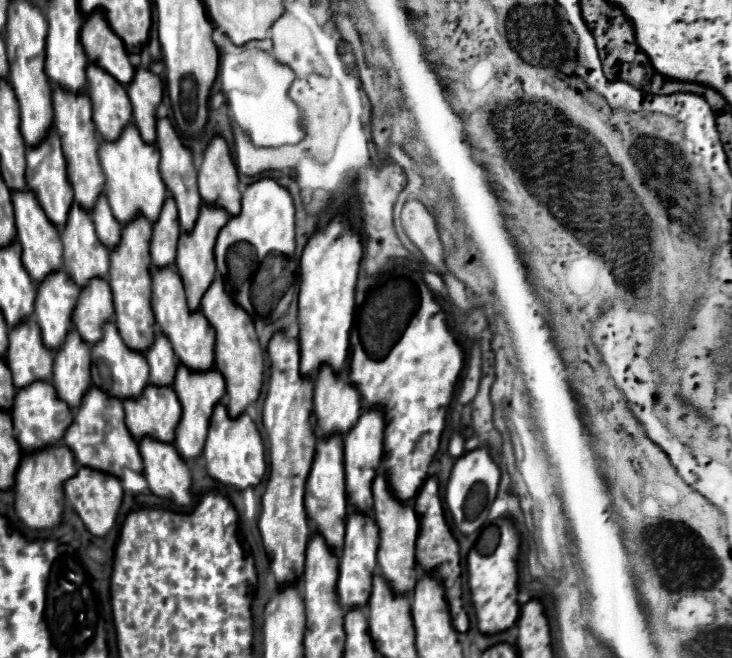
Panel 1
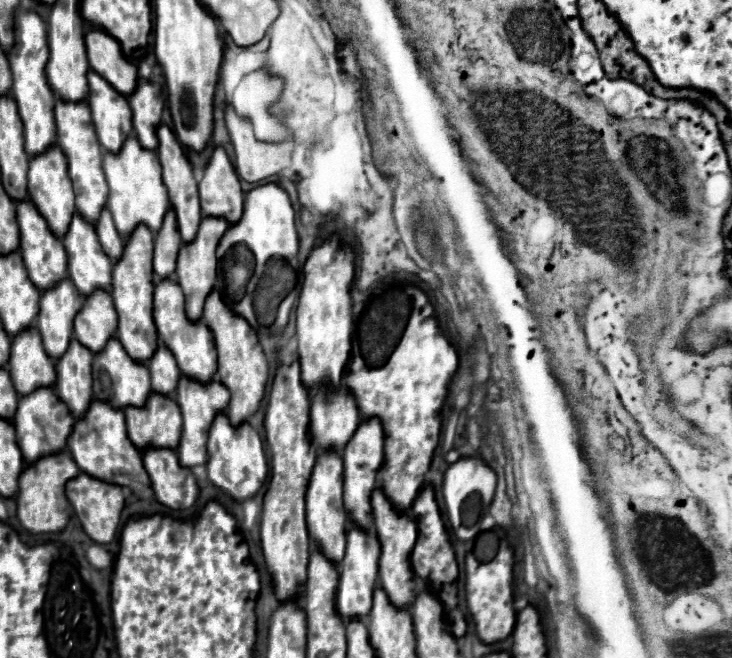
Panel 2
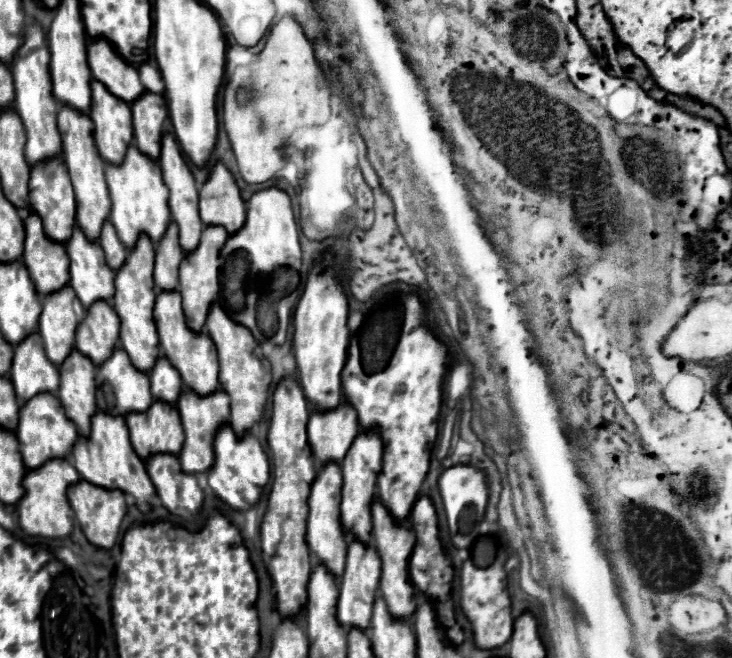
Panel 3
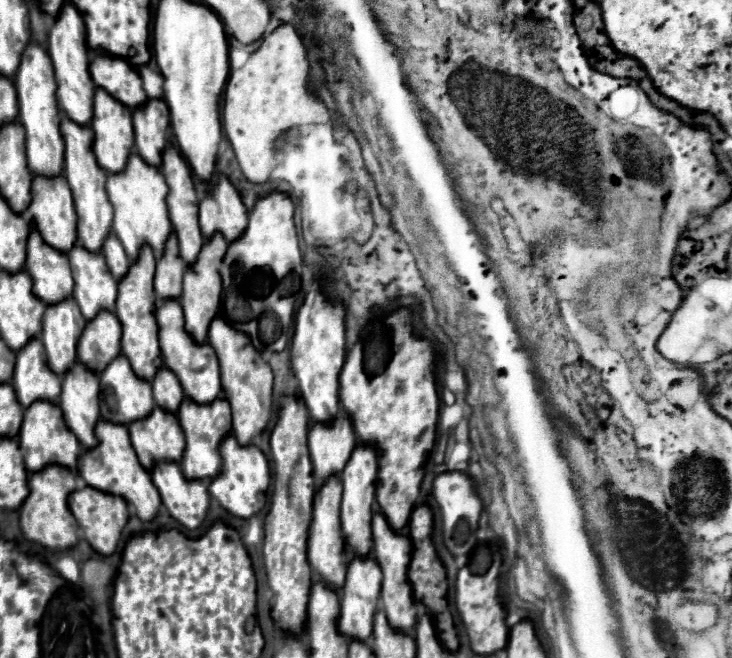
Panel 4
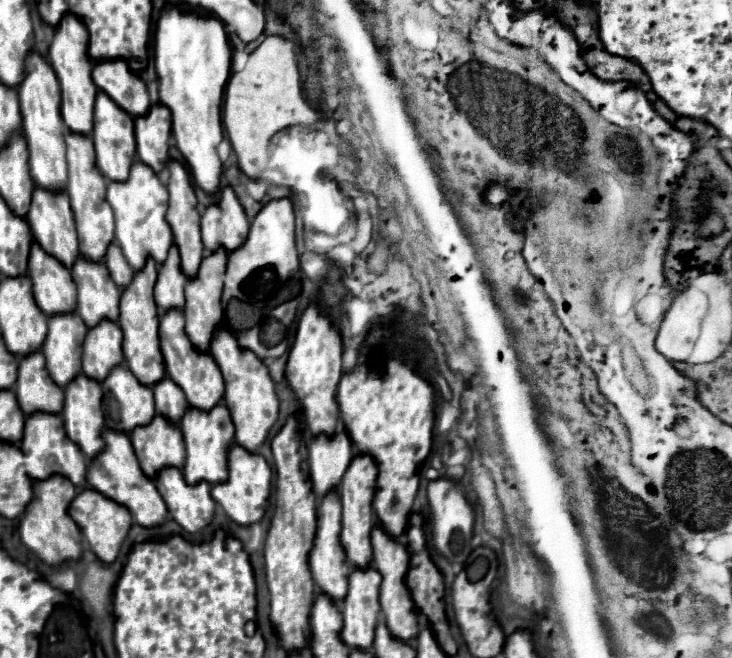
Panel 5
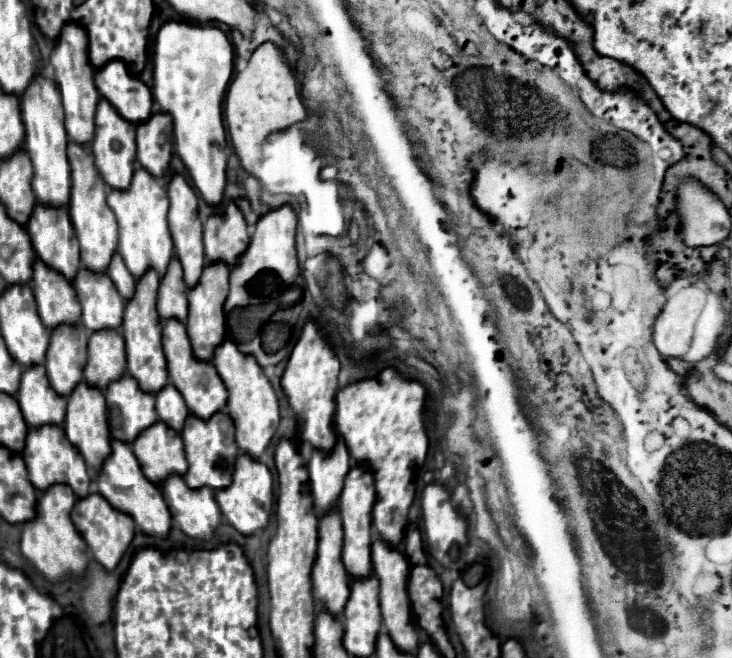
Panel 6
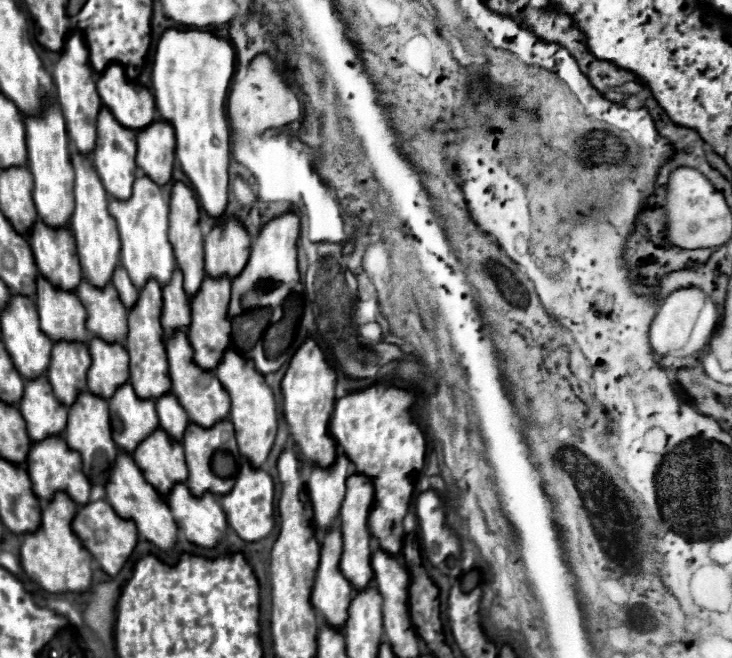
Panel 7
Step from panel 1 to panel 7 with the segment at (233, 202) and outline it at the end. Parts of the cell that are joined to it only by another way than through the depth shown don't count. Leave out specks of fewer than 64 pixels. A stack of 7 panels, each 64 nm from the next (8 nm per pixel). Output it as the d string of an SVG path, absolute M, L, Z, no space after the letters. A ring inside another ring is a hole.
M236 218L214 224L204 240L204 270L208 276L238 276L250 256L250 234Z

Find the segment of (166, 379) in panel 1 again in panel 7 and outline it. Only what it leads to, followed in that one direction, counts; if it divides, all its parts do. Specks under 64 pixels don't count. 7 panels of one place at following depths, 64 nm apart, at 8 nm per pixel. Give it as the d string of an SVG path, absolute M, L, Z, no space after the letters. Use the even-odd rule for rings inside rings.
M168 392L168 396L164 396L164 400L156 400L156 412L160 418L160 426L174 440L182 440L182 434L188 426L188 414L184 412L184 408L180 408L180 402L176 400L176 396L172 392Z

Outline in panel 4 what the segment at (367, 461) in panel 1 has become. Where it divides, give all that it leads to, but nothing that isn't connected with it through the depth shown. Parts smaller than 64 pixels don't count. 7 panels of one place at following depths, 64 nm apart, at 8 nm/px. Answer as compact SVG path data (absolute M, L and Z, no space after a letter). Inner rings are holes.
M356 444L348 464L340 474L342 480L340 522L342 522L342 534L348 542L348 548L360 556L366 556L372 550L372 504L376 494L376 474L378 474L376 448L372 448L372 444Z

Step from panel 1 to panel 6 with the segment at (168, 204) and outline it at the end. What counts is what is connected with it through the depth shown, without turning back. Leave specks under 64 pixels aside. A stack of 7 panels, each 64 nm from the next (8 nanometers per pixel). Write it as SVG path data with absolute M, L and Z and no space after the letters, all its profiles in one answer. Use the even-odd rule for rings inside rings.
M172 256L166 274L160 280L160 288L158 288L158 312L162 320L168 318L178 318L178 320L186 320L188 316L188 298L186 298L186 282L182 278L182 266L180 260L176 256Z

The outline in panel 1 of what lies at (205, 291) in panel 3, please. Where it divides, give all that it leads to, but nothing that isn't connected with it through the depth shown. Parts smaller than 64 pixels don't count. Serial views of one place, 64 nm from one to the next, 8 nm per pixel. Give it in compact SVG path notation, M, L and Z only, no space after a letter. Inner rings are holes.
M202 202L192 232L180 230L180 240L178 240L178 248L176 248L176 270L182 276L182 284L184 284L184 290L186 290L186 300L188 300L190 310L196 310L200 306L200 300L202 300L204 292L208 290L208 286L214 280L214 274L216 274L214 244L216 244L220 228L226 222L228 222L228 214L224 212L224 208L212 208L212 206Z

